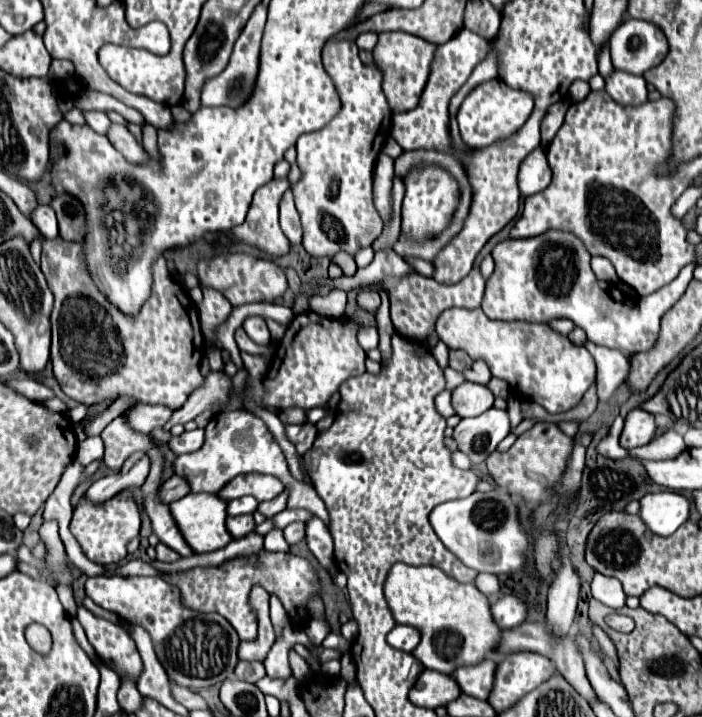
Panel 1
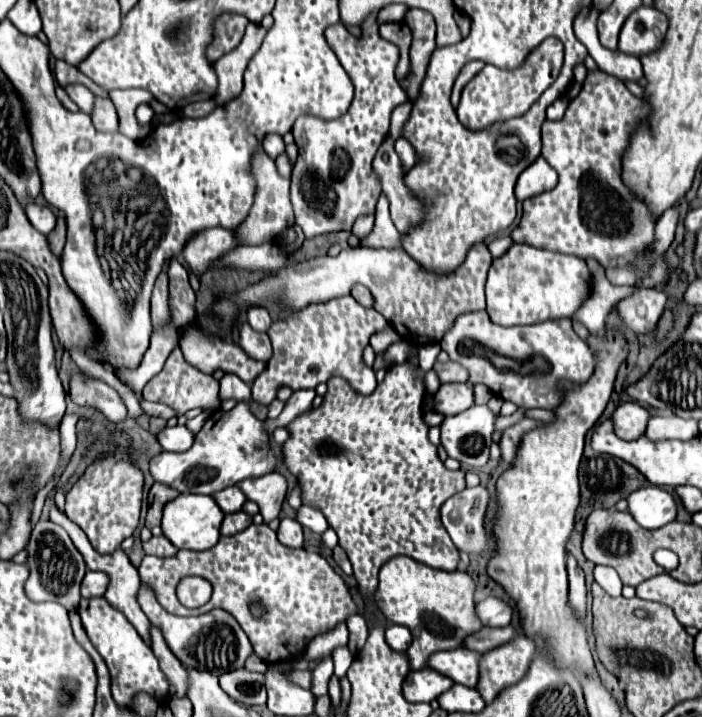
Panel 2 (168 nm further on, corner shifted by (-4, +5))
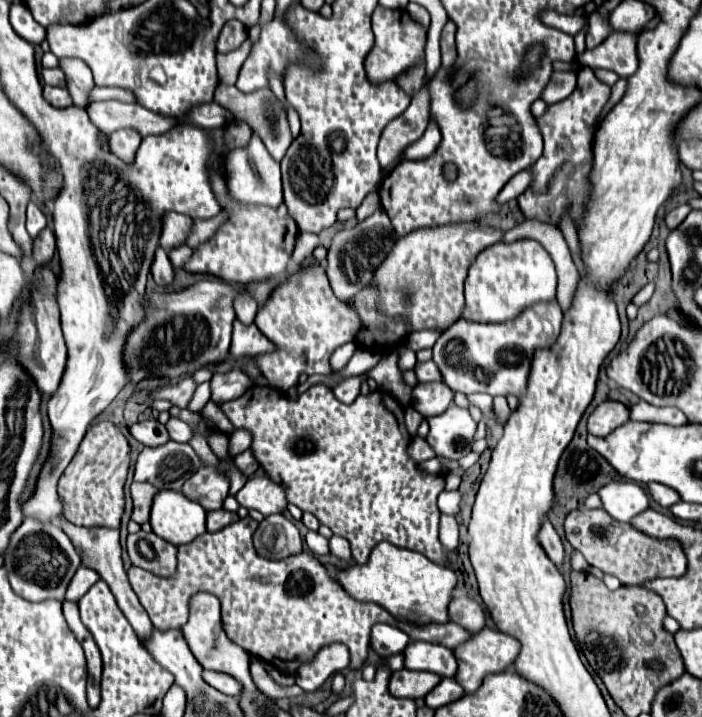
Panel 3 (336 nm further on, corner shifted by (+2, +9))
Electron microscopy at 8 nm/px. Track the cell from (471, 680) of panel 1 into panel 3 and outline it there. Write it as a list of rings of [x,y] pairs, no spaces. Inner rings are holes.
[[[412,641],[404,649],[404,667],[414,671],[432,671],[440,677],[454,677],[458,671],[458,661],[454,651],[444,645]]]

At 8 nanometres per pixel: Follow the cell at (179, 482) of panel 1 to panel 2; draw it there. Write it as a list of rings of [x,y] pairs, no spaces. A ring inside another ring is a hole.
[[[162,483],[152,485],[152,489],[148,493],[148,515],[146,515],[146,527],[148,529],[160,525],[164,505],[176,497],[178,497],[178,493],[174,493],[174,489],[170,489],[168,485],[162,485]]]

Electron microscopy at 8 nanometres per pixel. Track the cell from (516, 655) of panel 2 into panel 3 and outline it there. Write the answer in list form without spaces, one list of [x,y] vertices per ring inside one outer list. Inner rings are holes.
[[[486,627],[482,631],[474,633],[464,645],[456,647],[454,655],[458,659],[458,673],[454,679],[464,687],[466,693],[474,693],[480,689],[486,675],[506,671],[514,663],[518,653],[520,653],[520,641],[516,641],[512,635],[506,635],[502,631],[494,631],[494,629]]]

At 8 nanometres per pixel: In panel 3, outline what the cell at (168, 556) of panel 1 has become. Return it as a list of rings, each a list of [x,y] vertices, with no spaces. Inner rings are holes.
[[[138,531],[136,535],[128,535],[128,555],[132,559],[132,565],[142,567],[152,571],[154,575],[160,577],[170,577],[176,573],[176,547],[164,539],[160,539],[154,533],[146,533],[146,531]]]

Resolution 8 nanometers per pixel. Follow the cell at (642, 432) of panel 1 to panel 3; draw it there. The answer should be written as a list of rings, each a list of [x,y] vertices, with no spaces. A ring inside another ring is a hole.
[[[604,401],[600,403],[592,415],[588,417],[588,431],[598,437],[610,435],[614,429],[630,421],[630,409],[620,401]]]

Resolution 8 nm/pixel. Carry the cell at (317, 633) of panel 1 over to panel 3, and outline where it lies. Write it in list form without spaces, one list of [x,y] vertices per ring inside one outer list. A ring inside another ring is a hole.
[[[332,643],[320,649],[312,661],[304,661],[296,673],[296,685],[304,691],[316,691],[332,673],[350,665],[350,653],[344,643]]]

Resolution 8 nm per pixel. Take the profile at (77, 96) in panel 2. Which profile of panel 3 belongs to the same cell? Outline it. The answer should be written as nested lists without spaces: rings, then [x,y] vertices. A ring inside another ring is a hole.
[[[42,69],[42,79],[46,85],[66,87],[66,77],[64,77],[62,69]]]

